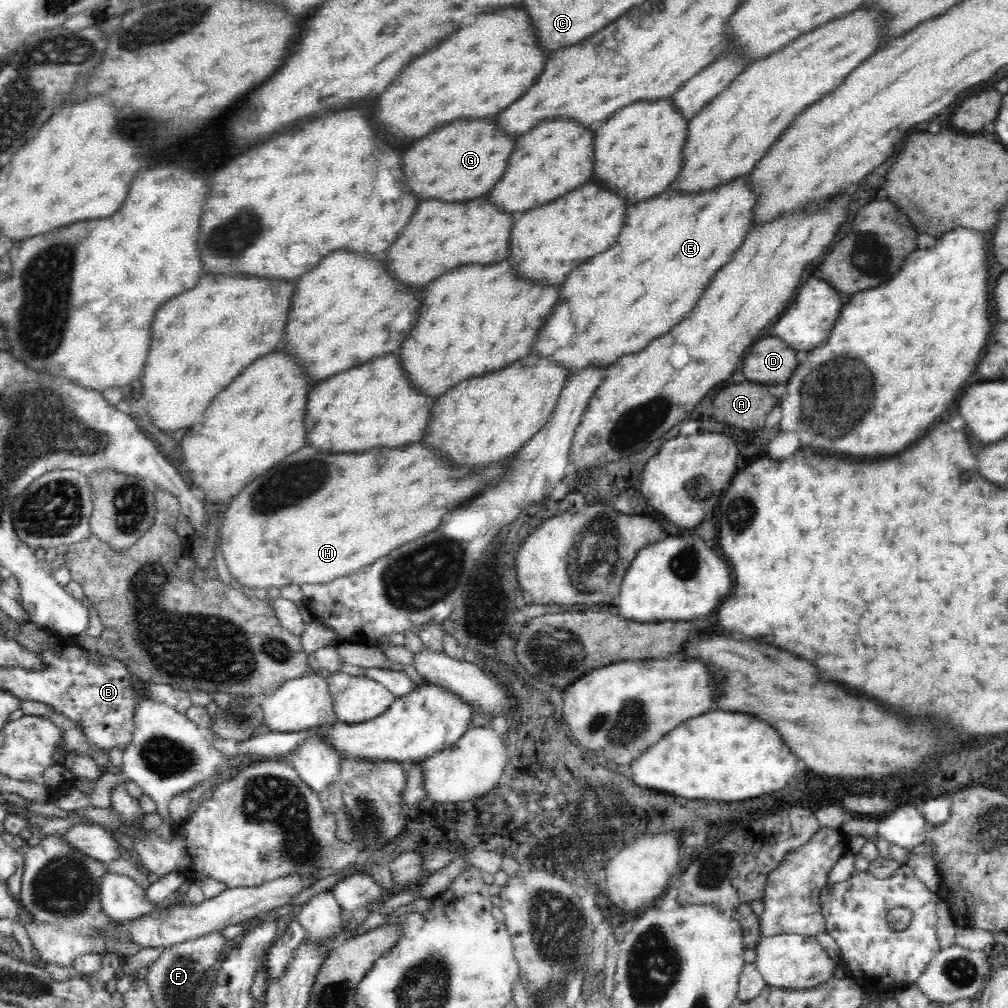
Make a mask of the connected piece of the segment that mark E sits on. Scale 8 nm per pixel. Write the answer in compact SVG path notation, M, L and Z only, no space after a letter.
M744 178L698 196L662 192L654 200L632 204L626 210L624 228L614 246L590 257L566 276L562 296L558 296L558 308L554 308L554 316L546 320L546 328L542 328L542 336L538 336L534 348L542 352L540 356L544 359L554 356L562 367L570 368L568 378L588 367L605 370L620 357L642 352L654 338L670 332L690 316L713 276L740 248L752 226L752 208L754 196Z

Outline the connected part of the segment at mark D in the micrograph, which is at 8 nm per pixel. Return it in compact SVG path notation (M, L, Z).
M766 337L750 347L742 362L742 374L749 381L765 385L786 384L796 370L796 351L778 337Z

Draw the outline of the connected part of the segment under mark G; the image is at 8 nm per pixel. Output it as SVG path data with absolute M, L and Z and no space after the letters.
M458 120L438 132L428 134L420 142L416 142L410 150L406 150L406 176L410 176L410 188L418 192L418 198L422 196L442 196L442 200L456 200L452 203L463 203L458 200L470 200L470 196L482 196L482 192L492 190L492 186L498 182L502 172L506 170L506 160L514 148L514 140L508 138L504 132L496 130L494 122L490 120Z

